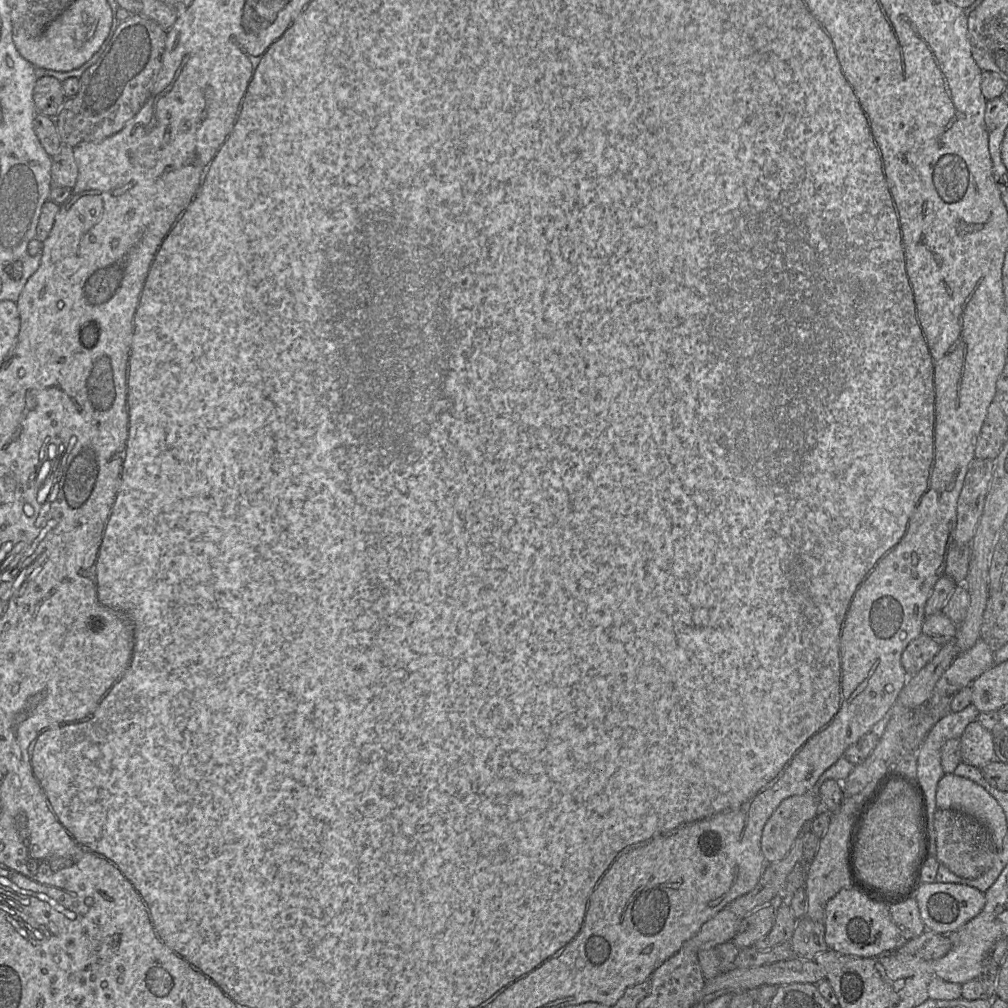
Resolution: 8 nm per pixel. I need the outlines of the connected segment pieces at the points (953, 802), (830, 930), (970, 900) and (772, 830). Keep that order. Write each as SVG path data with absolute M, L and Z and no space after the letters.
M945 774L936 792L938 809L953 809L966 813L980 822L990 833L997 850L1007 834L1005 813L997 800L982 786L970 779Z
M845 888L831 898L825 910L825 942L829 950L863 958L894 952L903 938L890 915L890 908L857 888Z
M923 883L916 895L920 917L926 930L939 934L953 933L977 916L985 906L985 894L958 883Z
M814 793L794 795L783 800L762 831L761 850L766 861L773 863L783 859L821 810Z

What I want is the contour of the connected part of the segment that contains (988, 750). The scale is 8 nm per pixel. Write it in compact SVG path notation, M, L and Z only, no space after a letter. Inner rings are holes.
M975 720L960 737L961 758L965 764L982 769L995 760L994 737L991 731Z

